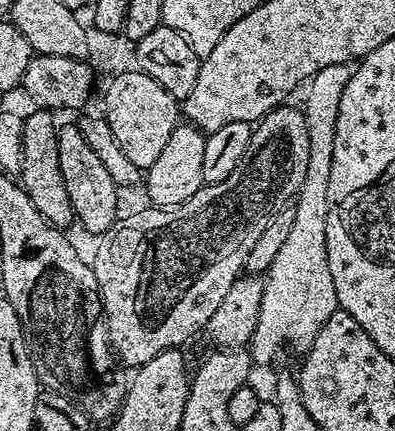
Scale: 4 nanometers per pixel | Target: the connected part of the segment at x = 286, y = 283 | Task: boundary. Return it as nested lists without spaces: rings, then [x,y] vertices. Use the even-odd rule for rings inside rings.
[[[330,63],[309,77],[303,90],[302,108],[306,135],[310,137],[310,159],[306,162],[306,179],[302,179],[294,198],[294,225],[290,227],[290,235],[286,235],[282,249],[263,278],[262,303],[250,342],[252,360],[257,366],[270,364],[283,345],[311,345],[322,323],[326,323],[338,307],[326,251],[326,211],[338,103],[342,101],[342,91],[351,79],[352,71],[351,64]]]

